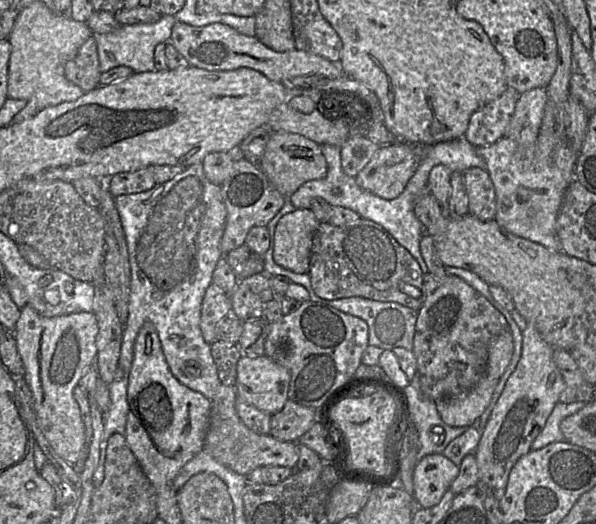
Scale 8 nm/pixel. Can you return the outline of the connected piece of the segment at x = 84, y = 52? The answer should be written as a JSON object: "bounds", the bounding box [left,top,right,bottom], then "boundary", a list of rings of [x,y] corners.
{"bounds":[65,36,101,92],"boundary":[[[94,36],[88,38],[69,59],[65,66],[66,79],[84,92],[91,91],[99,85],[101,71]]]}

